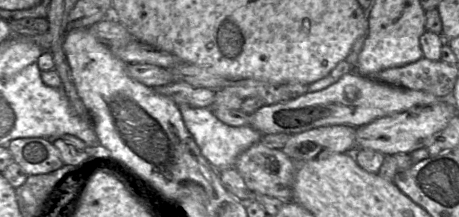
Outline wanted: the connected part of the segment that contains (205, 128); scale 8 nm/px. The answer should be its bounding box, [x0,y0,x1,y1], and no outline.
[178,104,261,171]

